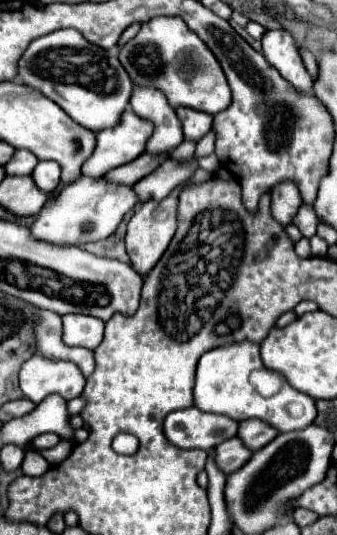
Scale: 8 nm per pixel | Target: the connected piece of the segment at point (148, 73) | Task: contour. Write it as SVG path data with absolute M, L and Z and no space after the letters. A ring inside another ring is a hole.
M158 16L152 18L150 22L142 24L138 36L128 42L124 48L120 48L120 62L126 68L126 72L130 74L134 84L154 84L158 86L158 90L162 90L166 94L166 98L170 100L172 108L178 106L188 106L194 110L202 110L208 114L218 114L224 108L228 108L232 94L230 94L230 86L226 82L226 76L218 64L218 60L214 58L214 54L206 48L206 44L192 32L188 30L186 22L182 18L168 18L168 16ZM190 50L198 50L198 54L206 60L206 68L208 72L214 74L214 80L210 86L200 86L196 88L188 78L186 72L180 72L180 56L190 52Z

